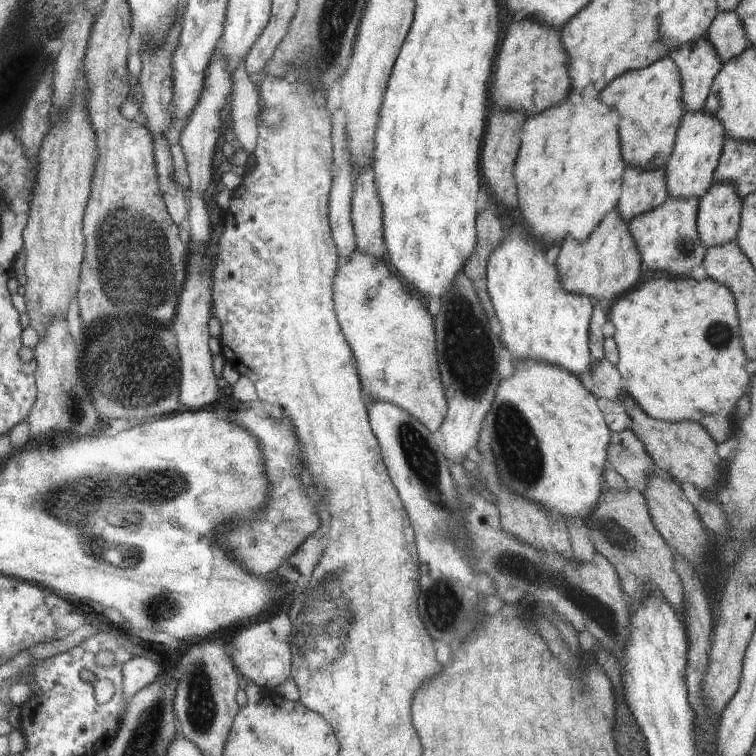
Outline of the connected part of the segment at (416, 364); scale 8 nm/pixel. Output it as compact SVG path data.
M355 250L347 261L341 263L335 275L334 288L335 315L351 350L354 350L352 356L356 358L360 380L369 401L390 402L418 419L431 433L437 433L446 418L447 402L438 370L434 320L427 302L421 296L410 294L382 260L364 254L362 250Z

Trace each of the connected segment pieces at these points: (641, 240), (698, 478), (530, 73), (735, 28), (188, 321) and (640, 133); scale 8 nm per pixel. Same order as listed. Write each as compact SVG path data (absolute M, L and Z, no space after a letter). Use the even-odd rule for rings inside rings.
M667 198L662 206L656 206L651 213L636 216L628 228L640 254L643 254L645 270L650 274L678 279L678 276L688 276L690 262L692 266L702 264L706 248L700 242L698 232L699 198ZM694 258L694 260L686 260Z
M629 393L624 394L622 403L626 413L630 416L630 430L640 438L646 452L655 466L666 470L672 478L681 483L692 483L695 488L704 492L706 486L712 486L718 478L720 458L716 454L716 442L712 440L706 428L696 422L664 422L647 415L636 400Z
M517 18L502 42L500 62L496 62L494 109L524 110L530 116L562 102L570 92L570 84L568 54L560 42L560 31L534 18Z
M735 10L719 12L706 37L715 46L716 54L719 54L723 64L740 56L748 48L748 38Z
M216 242L206 246L204 254L192 254L188 262L188 282L180 294L179 309L171 324L174 326L176 346L180 350L180 362L183 362L183 383L180 386L180 402L188 408L204 408L218 398L218 380L212 372L212 354L208 350L208 320L212 318L212 268L216 260Z
M667 56L647 68L628 72L616 78L612 86L606 86L602 94L608 106L624 114L624 126L620 126L620 138L624 138L624 158L628 158L628 166L642 170L665 167L671 159L679 126L686 115L683 102L683 78L680 78L680 71L676 68L675 62Z

